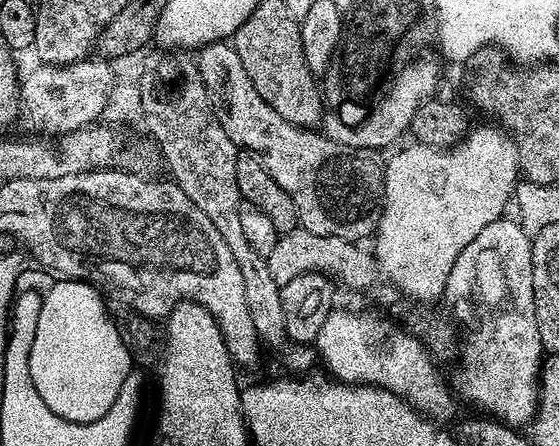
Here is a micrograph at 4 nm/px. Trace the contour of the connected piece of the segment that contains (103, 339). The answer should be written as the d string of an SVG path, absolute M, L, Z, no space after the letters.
M59 279L54 281L52 288L43 295L44 300L42 304L42 311L38 316L38 325L34 334L34 343L30 350L30 376L33 379L34 386L37 387L38 396L42 398L42 402L53 410L54 414L57 414L60 418L66 418L67 421L74 422L75 424L89 424L90 422L97 421L98 418L102 418L103 414L106 414L107 410L110 410L110 406L114 404L114 399L120 396L122 383L125 382L129 373L134 366L134 358L128 351L127 346L122 342L121 335L118 334L116 321L106 308L107 301L103 296L103 293L96 288L95 285L89 284L87 281L79 280L66 280Z

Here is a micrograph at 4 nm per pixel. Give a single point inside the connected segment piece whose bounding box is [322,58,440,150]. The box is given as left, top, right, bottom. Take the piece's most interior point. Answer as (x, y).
(392, 115)

